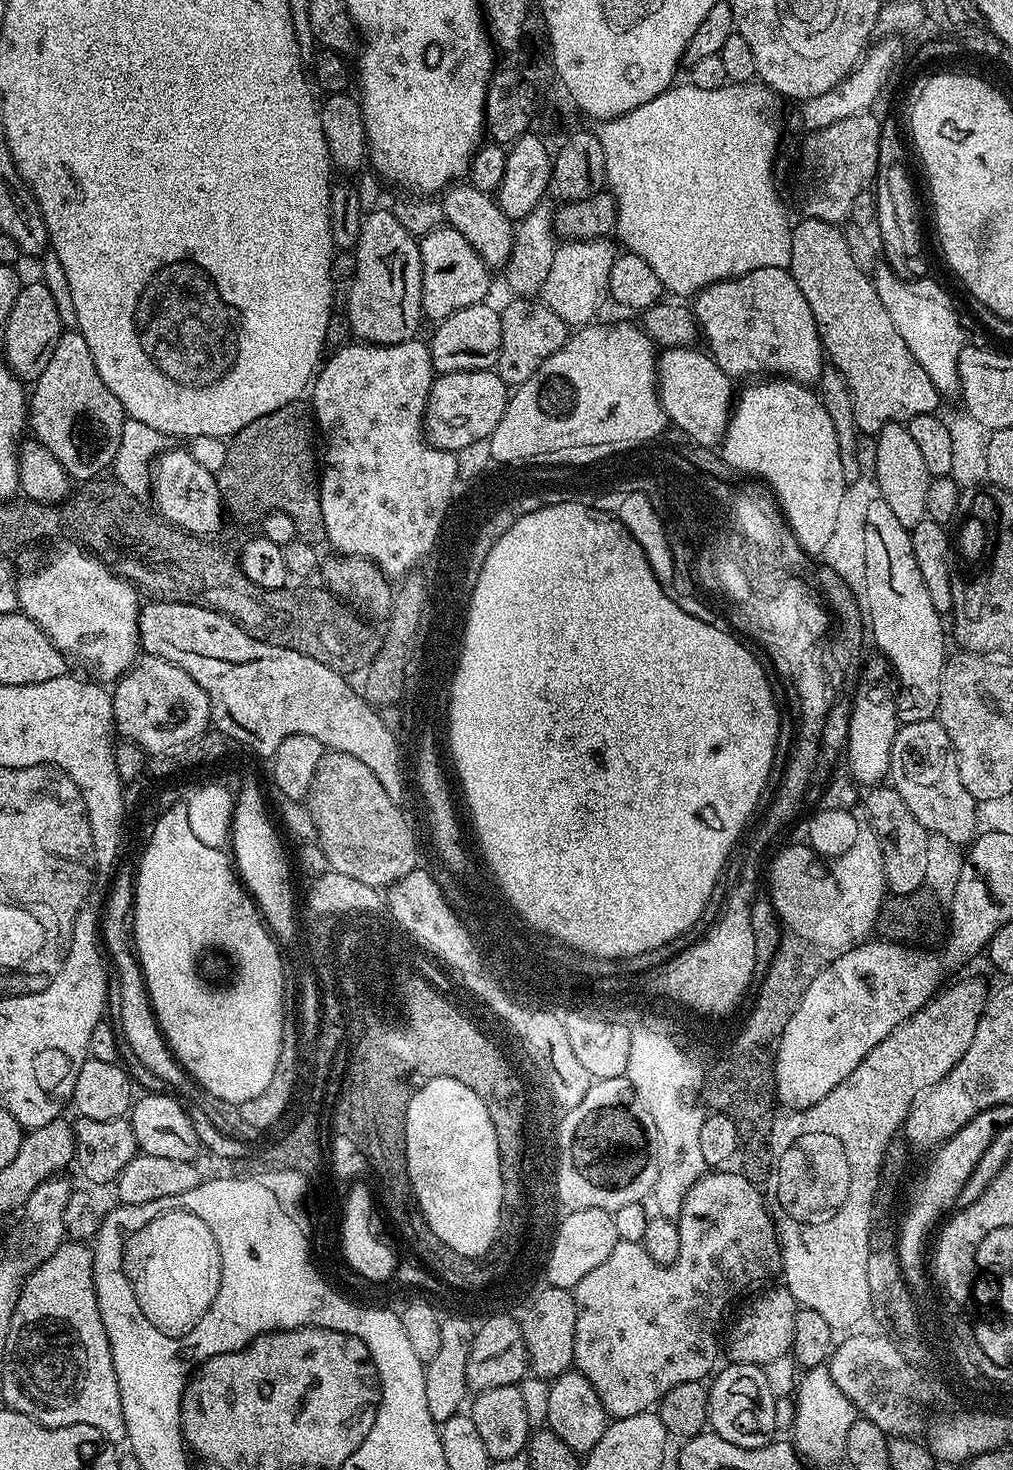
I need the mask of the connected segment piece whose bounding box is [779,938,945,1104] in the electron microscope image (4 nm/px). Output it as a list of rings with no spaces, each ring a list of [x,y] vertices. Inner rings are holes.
[[[872,938],[854,950],[842,954],[826,966],[810,982],[811,991],[805,997],[796,1019],[788,1026],[780,1052],[780,1095],[796,1104],[813,1104],[826,1098],[901,1022],[923,1008],[945,983],[944,964],[936,952],[923,952],[920,946],[905,946],[899,942]]]

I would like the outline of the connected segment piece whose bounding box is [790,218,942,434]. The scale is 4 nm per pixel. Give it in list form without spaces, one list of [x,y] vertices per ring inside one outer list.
[[[801,219],[792,230],[792,249],[790,271],[794,282],[798,282],[798,290],[802,290],[802,298],[810,306],[814,314],[814,322],[818,326],[820,342],[824,345],[827,359],[831,367],[844,375],[855,404],[854,418],[856,427],[861,433],[875,434],[888,424],[907,422],[922,414],[933,414],[942,403],[939,390],[930,382],[930,374],[918,366],[914,354],[910,354],[910,346],[902,342],[894,322],[890,322],[890,314],[886,314],[886,306],[882,306],[882,298],[872,285],[872,277],[864,272],[858,262],[854,262],[854,254],[850,254],[847,235],[837,225],[821,220]]]

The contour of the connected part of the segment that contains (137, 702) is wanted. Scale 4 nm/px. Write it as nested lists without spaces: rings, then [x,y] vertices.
[[[141,655],[123,676],[116,680],[112,693],[112,709],[114,710],[114,728],[123,739],[142,746],[149,754],[166,752],[183,743],[189,743],[209,731],[212,715],[210,702],[206,698],[206,690],[186,674],[174,662],[166,662],[166,658]]]

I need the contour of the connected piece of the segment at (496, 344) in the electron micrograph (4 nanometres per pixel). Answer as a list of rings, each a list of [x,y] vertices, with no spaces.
[[[485,304],[466,306],[446,319],[439,321],[436,333],[428,344],[432,366],[437,373],[487,372],[495,369],[498,354],[502,350],[502,322],[500,314]]]

